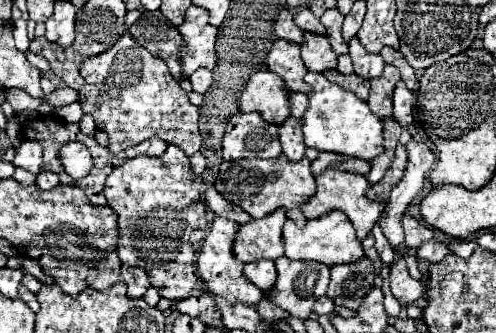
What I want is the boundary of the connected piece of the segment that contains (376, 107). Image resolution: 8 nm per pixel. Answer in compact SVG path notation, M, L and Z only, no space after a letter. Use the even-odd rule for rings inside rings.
M384 67L382 75L376 77L376 79L370 79L370 97L368 97L368 105L372 109L374 115L378 117L392 117L392 93L394 93L394 87L396 83L400 81L400 75L398 75L398 69L394 67Z

